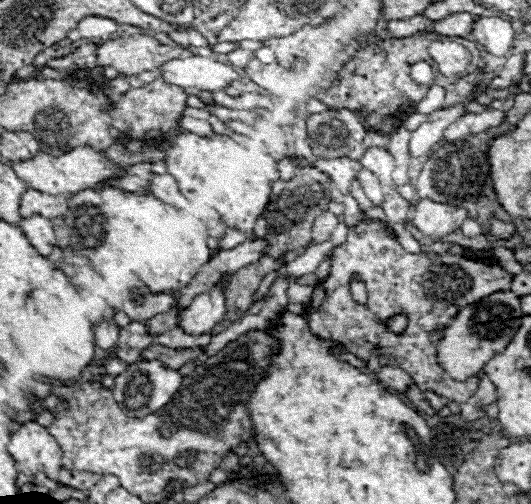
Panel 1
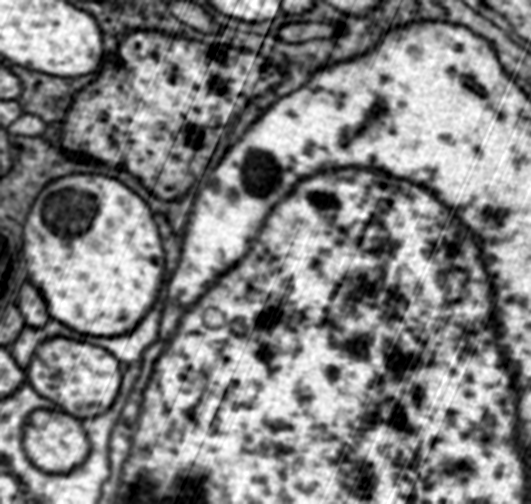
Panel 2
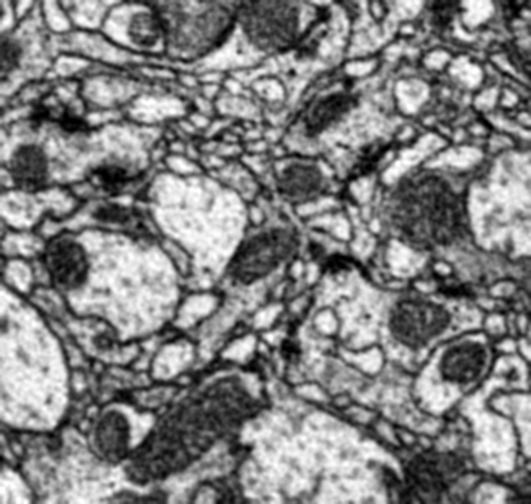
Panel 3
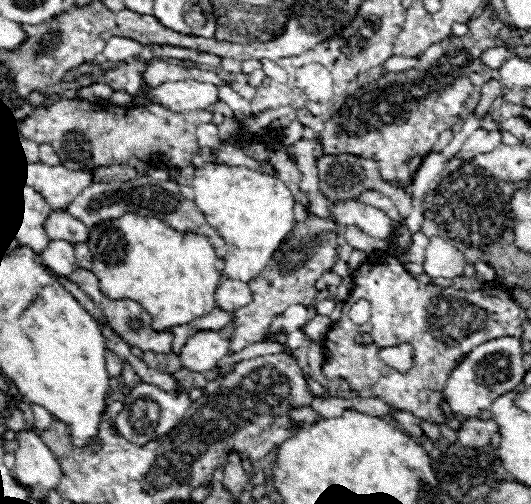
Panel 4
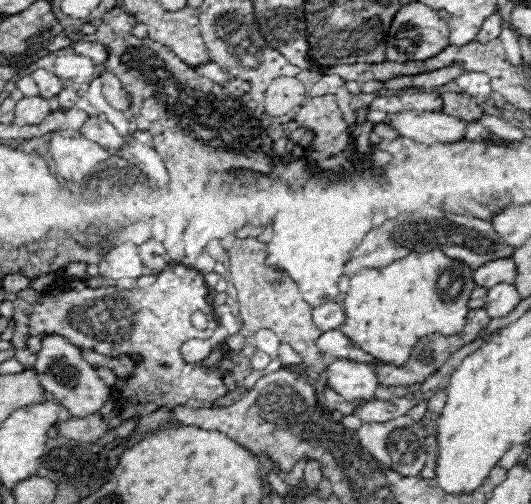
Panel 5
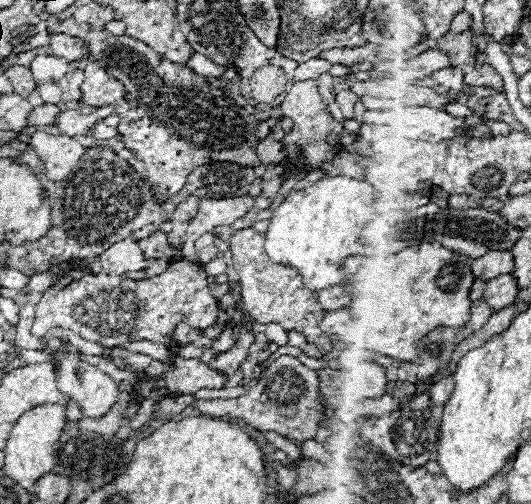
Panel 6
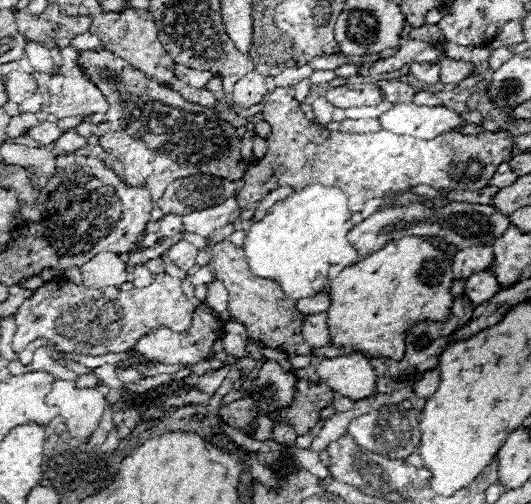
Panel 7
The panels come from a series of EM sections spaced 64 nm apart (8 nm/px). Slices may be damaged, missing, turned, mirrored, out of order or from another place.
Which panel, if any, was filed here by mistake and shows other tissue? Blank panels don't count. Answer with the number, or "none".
2

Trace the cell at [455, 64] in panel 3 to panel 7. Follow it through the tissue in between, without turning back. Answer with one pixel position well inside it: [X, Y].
[19, 85]

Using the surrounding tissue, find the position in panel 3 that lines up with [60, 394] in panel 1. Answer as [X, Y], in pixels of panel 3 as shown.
[33, 441]

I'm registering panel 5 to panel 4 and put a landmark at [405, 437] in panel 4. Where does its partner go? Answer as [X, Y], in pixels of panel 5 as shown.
[142, 442]

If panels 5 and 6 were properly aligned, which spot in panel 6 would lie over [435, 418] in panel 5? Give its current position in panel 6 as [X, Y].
[444, 409]

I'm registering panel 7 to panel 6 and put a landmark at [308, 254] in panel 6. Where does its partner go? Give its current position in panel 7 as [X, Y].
[290, 263]

